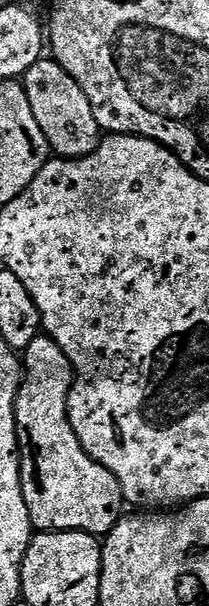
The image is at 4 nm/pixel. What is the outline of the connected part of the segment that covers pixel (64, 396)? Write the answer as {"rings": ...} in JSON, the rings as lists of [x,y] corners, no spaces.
{"rings":[[[52,338],[30,340],[22,352],[22,381],[16,398],[16,435],[20,441],[20,479],[33,527],[40,532],[81,530],[107,536],[126,514],[118,480],[82,448],[68,419],[74,371],[66,352]]]}

